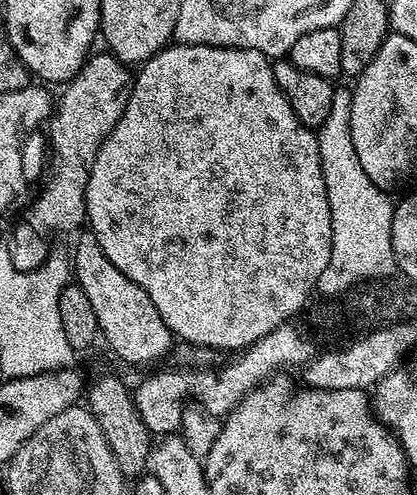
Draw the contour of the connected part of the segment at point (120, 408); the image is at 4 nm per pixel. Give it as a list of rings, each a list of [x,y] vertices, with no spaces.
[[[103,375],[100,379],[90,380],[89,386],[85,391],[85,406],[87,410],[93,413],[93,417],[98,419],[101,425],[101,433],[105,433],[105,441],[109,445],[109,449],[114,453],[117,465],[121,469],[124,477],[139,477],[144,474],[145,468],[148,466],[149,456],[153,451],[153,433],[145,425],[145,421],[141,417],[139,407],[135,404],[135,397],[132,388],[126,387],[121,380],[115,375]]]

